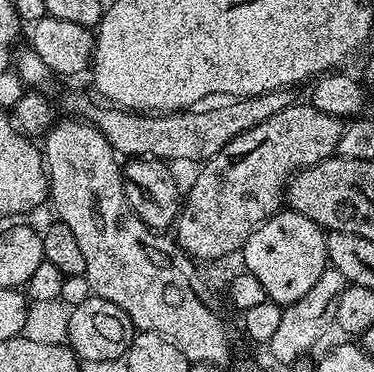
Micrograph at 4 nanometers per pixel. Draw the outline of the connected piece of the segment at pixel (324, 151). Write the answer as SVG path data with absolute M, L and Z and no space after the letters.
M294 102L287 110L279 110L279 114L267 118L267 122L259 122L259 126L251 126L251 130L231 138L231 142L227 142L219 154L198 167L201 169L193 185L184 193L175 225L177 244L186 256L197 262L221 260L232 252L240 253L250 234L282 207L285 189L293 175L334 155L339 144L339 134L343 134L344 129L342 117L323 114L323 110L315 110L309 102Z

